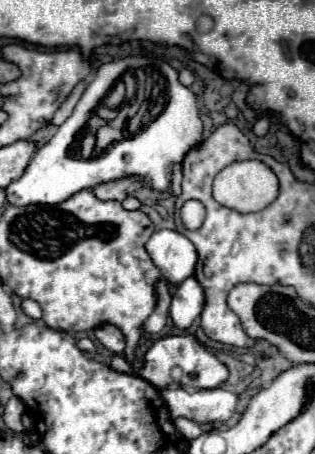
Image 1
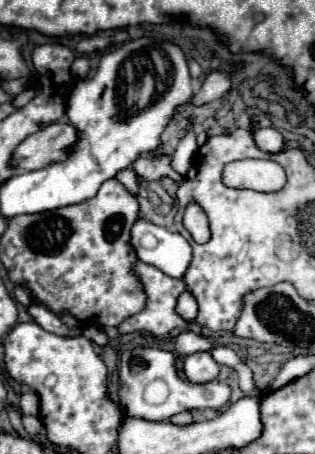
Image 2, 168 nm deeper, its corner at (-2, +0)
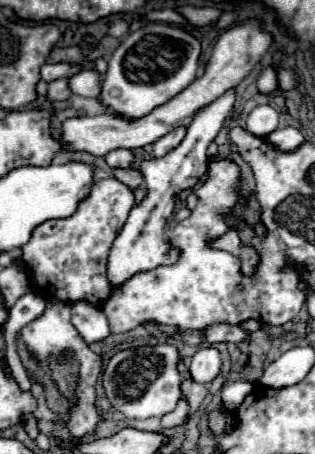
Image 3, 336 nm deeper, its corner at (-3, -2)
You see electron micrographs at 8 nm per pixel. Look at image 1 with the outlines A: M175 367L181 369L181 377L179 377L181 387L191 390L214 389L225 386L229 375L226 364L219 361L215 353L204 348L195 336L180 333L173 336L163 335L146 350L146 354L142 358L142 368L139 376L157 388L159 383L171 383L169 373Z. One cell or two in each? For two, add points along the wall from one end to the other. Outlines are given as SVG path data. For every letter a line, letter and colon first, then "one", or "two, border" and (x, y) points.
A: one

